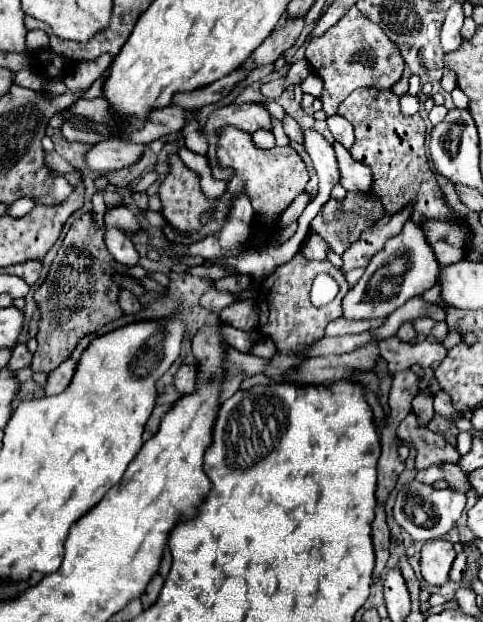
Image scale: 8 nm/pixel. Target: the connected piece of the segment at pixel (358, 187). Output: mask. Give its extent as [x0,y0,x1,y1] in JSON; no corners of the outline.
[334,143,374,195]

